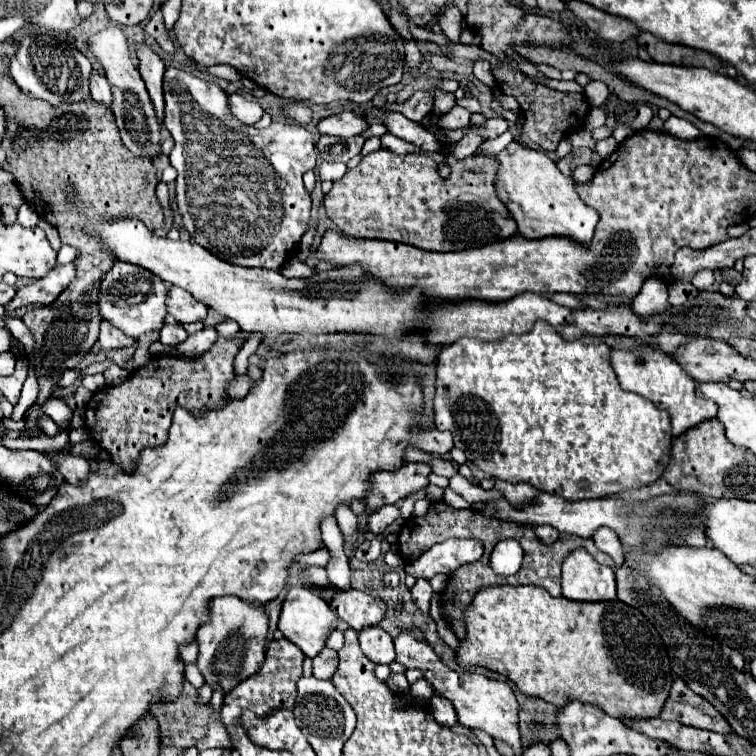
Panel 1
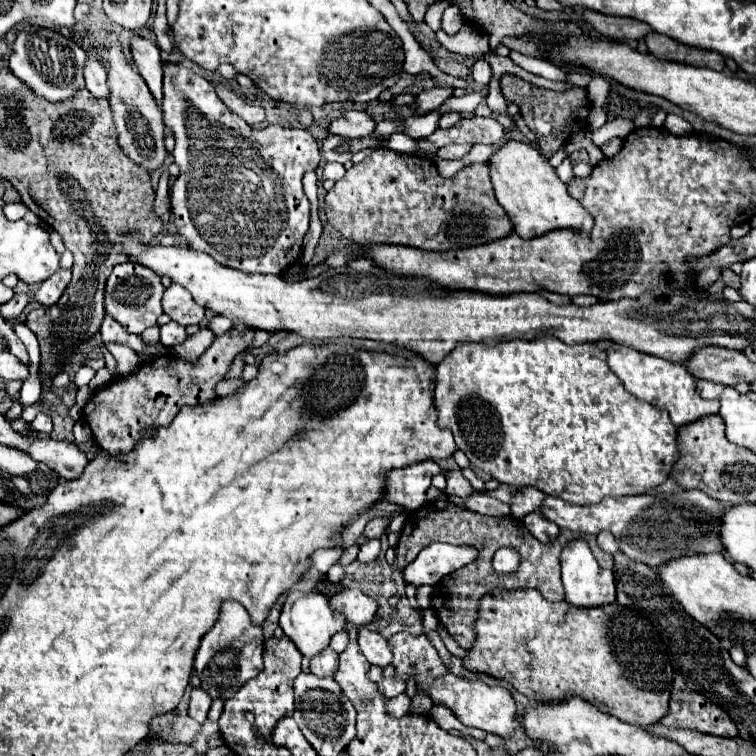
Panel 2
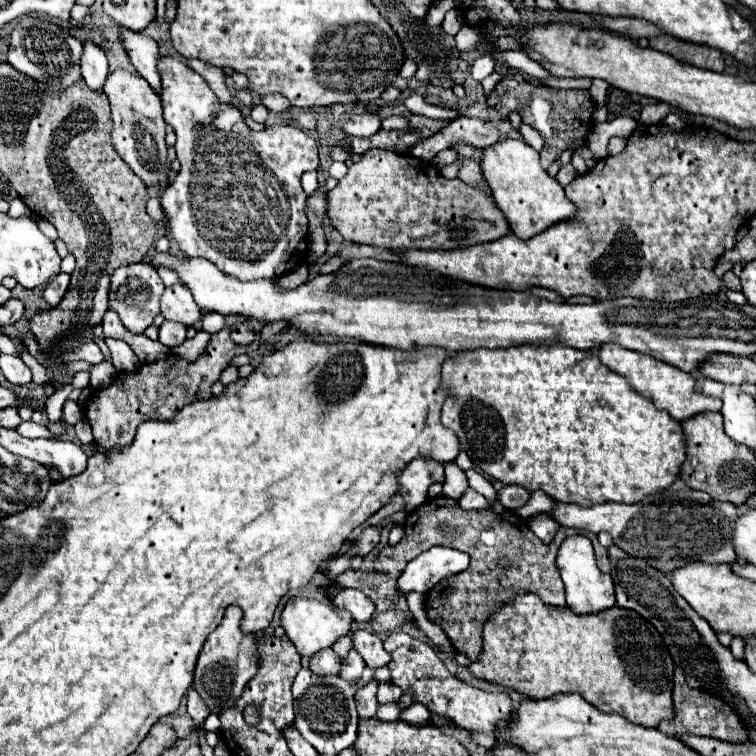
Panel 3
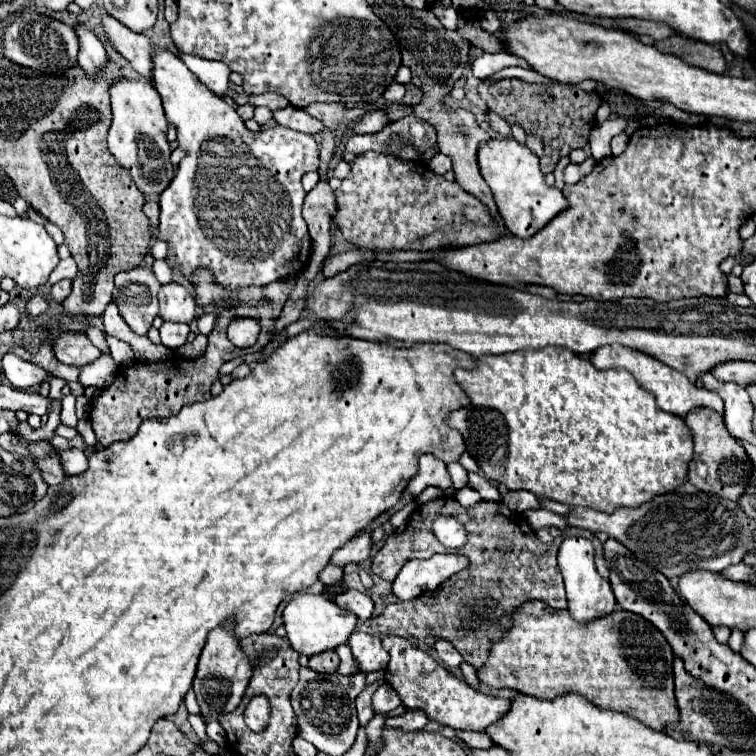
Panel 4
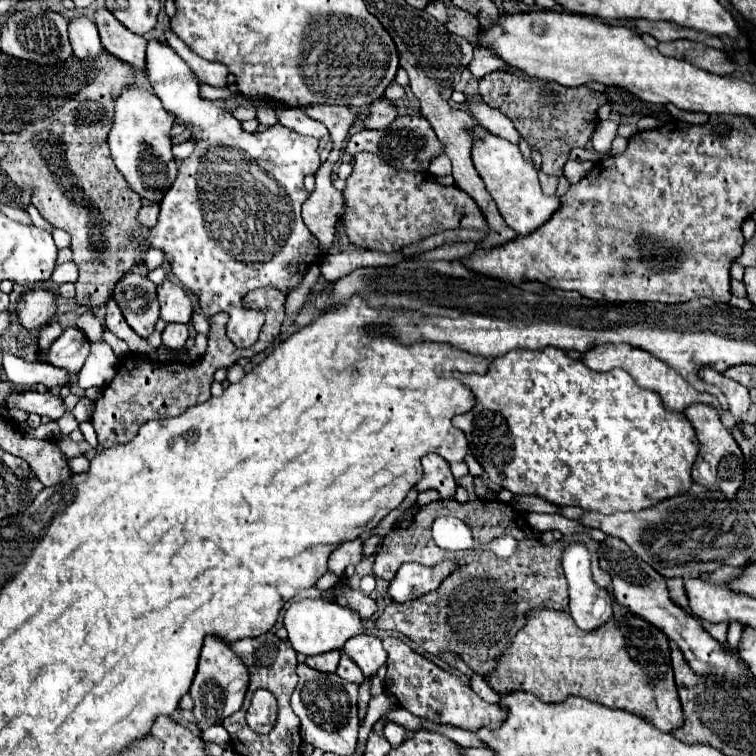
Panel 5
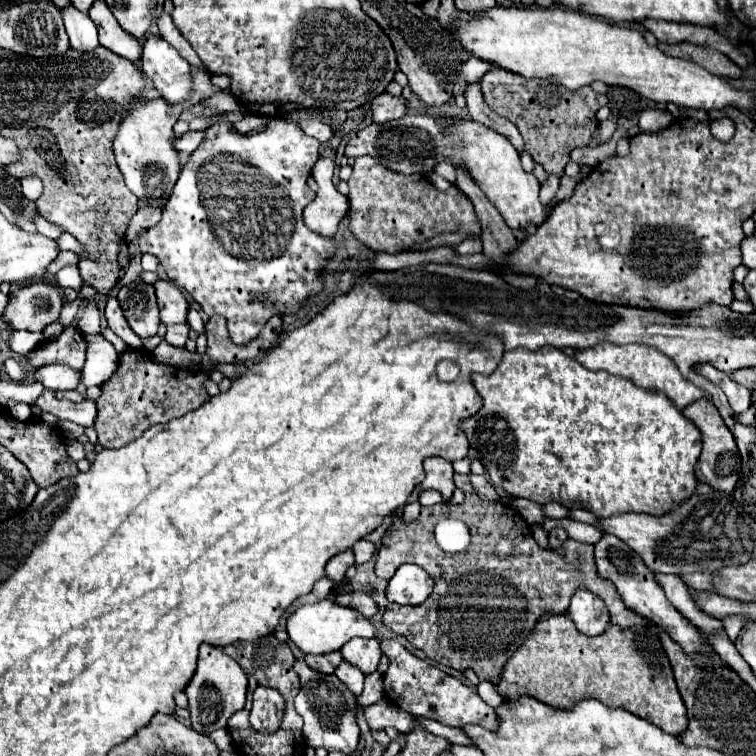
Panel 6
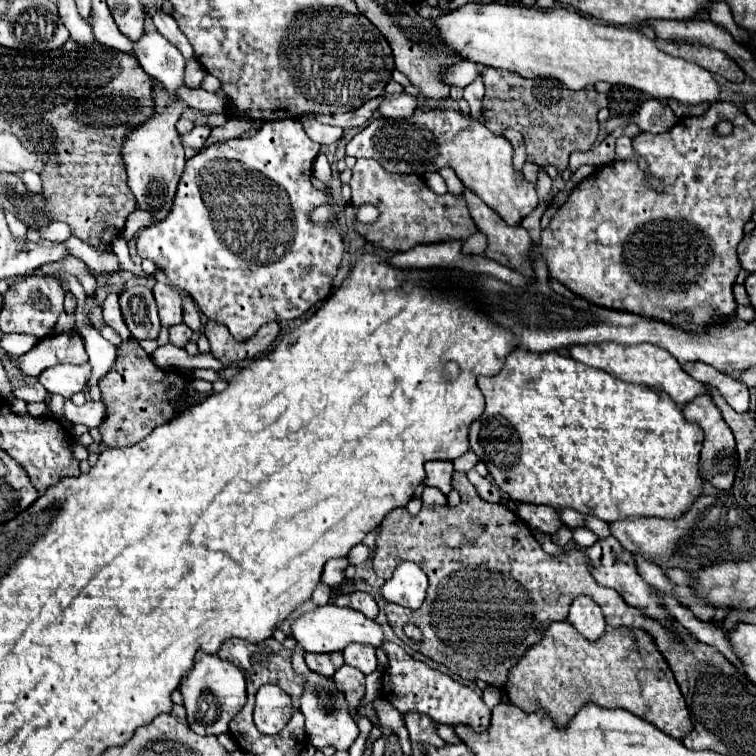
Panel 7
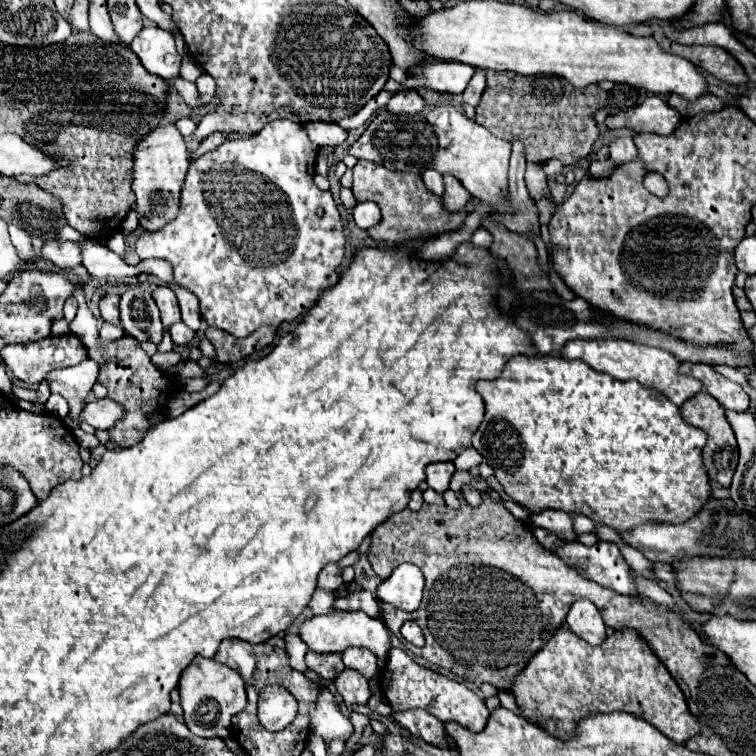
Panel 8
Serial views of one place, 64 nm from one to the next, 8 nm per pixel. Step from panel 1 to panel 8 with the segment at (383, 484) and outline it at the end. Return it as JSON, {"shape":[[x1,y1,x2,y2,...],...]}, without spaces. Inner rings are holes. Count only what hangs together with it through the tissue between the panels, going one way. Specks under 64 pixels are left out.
{"shape":[[434,462,426,466,426,484,436,490,436,492,446,492,450,486,450,478,454,474,454,464,452,462]]}

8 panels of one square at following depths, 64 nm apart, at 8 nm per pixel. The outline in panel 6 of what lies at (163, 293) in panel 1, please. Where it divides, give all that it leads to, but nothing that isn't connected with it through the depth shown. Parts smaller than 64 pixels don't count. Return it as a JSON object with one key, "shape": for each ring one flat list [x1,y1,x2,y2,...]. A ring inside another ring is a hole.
{"shape":[[146,282,124,284,118,290,118,302,120,302,120,308,122,308,130,328,140,338,148,338,148,336,156,334,160,318,158,318,154,286,150,286]]}

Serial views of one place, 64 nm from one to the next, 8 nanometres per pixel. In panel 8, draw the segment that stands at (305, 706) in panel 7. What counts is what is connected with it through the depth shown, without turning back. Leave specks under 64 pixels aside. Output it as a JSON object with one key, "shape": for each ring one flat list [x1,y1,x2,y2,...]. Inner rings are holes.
{"shape":[[286,634,284,636,284,640,288,642,286,644,286,652,288,652,288,656,290,656,290,666,294,668,294,670,298,670,298,672,306,672,308,668,306,668,306,662,304,662,304,654,308,652,308,648,306,648,306,644,300,640,300,636,296,636,296,634],[322,682,316,684,320,688,316,696,316,704,310,710,310,730,320,736,326,744,332,740,348,740,354,734,354,726,350,718,340,710,334,694]]}

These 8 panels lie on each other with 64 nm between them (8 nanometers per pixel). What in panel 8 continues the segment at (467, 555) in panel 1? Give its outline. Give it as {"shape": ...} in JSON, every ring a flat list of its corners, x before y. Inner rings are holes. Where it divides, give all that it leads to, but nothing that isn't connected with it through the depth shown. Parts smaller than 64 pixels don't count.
{"shape":[[400,564,388,580,378,586,378,598,396,608,412,612,420,606,424,574,414,564]]}

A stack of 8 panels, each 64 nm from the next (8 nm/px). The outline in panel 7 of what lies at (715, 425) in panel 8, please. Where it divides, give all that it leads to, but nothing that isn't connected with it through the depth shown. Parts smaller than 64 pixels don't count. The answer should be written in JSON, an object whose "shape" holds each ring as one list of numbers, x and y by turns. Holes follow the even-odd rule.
{"shape":[[702,394,696,400,692,400,690,404,686,404,682,408,682,412,688,422,694,422,704,430,704,446,702,446,702,456,700,456,702,480,708,480,714,488,730,490,734,484,734,476,736,476,736,452,732,450,732,448,736,448,736,444,734,444,732,430,726,426,726,422,720,416,720,410,712,402,710,394]]}

